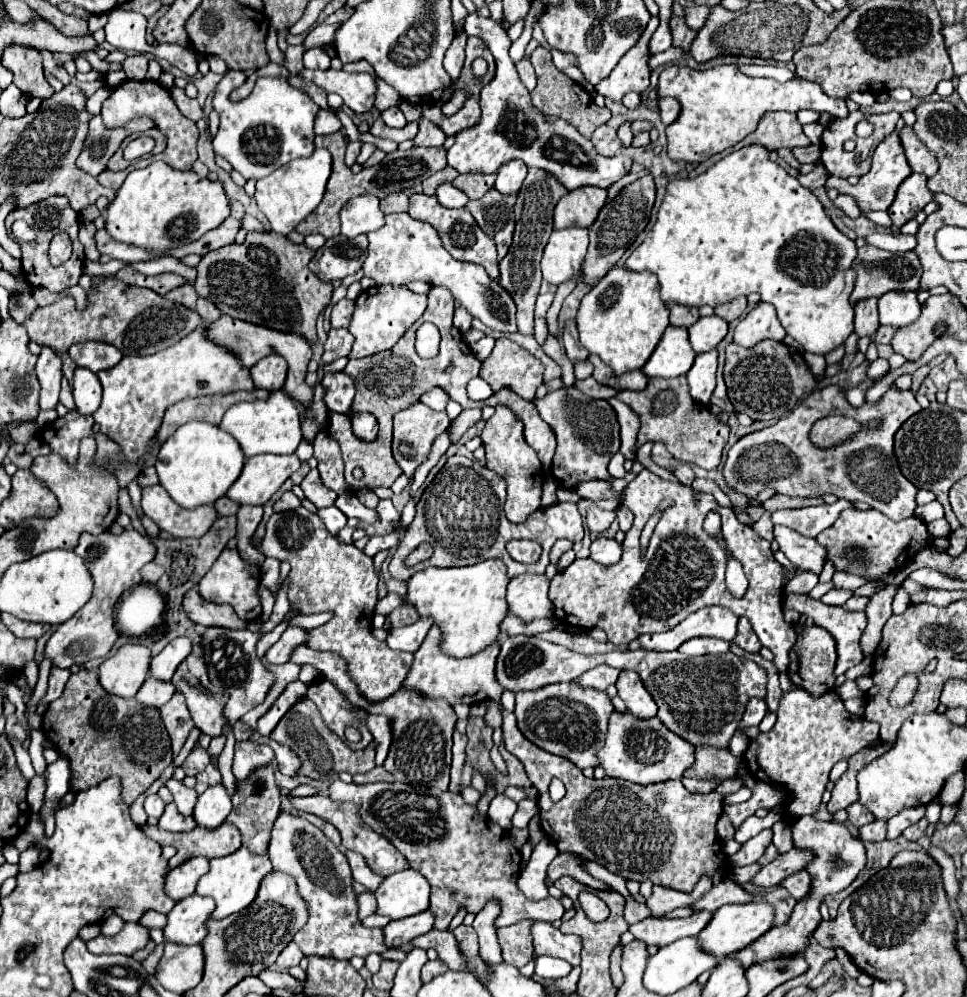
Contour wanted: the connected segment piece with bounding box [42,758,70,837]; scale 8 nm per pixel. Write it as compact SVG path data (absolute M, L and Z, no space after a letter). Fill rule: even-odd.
M58 758L54 764L48 764L46 772L48 772L48 788L46 788L46 798L48 800L42 806L42 814L46 814L46 822L44 822L45 835L50 837L55 831L54 806L68 792L70 766L64 758Z

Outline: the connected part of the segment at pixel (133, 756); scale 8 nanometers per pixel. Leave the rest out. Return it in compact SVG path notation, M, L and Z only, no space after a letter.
M80 670L70 676L62 696L46 710L42 732L58 750L68 754L74 790L96 786L108 776L120 776L122 798L128 806L144 794L172 762L170 738L160 712L152 706L142 706L134 698L126 700L108 694L100 686L98 674L90 670Z

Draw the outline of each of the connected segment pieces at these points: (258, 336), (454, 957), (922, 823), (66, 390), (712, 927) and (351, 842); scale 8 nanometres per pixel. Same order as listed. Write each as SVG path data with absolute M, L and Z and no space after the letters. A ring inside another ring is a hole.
M220 316L216 322L210 324L208 328L208 336L210 340L218 342L220 346L226 346L228 350L232 350L246 368L252 368L262 356L268 356L268 354L280 354L282 358L286 358L288 362L288 378L286 378L286 392L298 402L304 406L304 414L300 418L300 424L302 424L302 436L304 440L308 442L314 442L318 430L320 430L320 424L318 420L314 418L312 414L312 388L304 382L306 378L306 372L308 372L308 362L312 358L312 350L310 350L310 344L298 336L298 334L282 334L282 332L276 332L276 330L270 330L270 328L264 328L264 326L256 326L256 324L248 324L248 322L238 322L230 316Z
M432 930L432 932L428 932L428 934L424 934L424 936L418 936L418 938L414 938L412 942L408 942L406 946L402 946L400 950L404 950L404 952L410 952L410 950L414 950L414 948L424 948L424 950L428 950L428 948L434 948L436 952L438 952L438 958L444 962L444 964L448 964L450 966L450 970L460 970L460 972L470 972L470 974L474 974L478 980L480 980L480 976L474 972L474 970L470 970L468 968L468 964L466 964L466 956L462 954L462 950L460 950L460 946L458 946L458 942L456 942L456 938L454 938L454 934L452 932L442 932L442 930Z
M922 818L922 820L918 820L916 824L912 824L910 828L906 828L906 830L904 830L904 836L906 836L908 840L918 840L918 838L922 838L926 826L928 826L928 822L926 822L926 818Z
M63 377L61 380L60 402L66 406L66 410L74 410L72 390L70 390L70 384L65 377Z
M754 900L754 902L746 902L746 904L728 904L714 912L714 918L706 926L706 930L702 930L698 934L698 938L706 952L710 952L718 958L724 958L724 956L740 952L742 948L746 948L754 940L758 940L762 934L766 934L766 930L770 930L774 926L774 918L776 918L774 906L764 900Z
M316 794L316 796L310 796L310 798L292 798L292 804L300 812L312 812L312 814L332 822L342 836L342 844L348 850L354 850L354 852L362 854L366 858L366 864L374 872L378 872L382 876L388 876L388 874L394 874L394 872L400 872L400 870L408 868L406 858L396 850L396 846L388 838L384 838L382 834L376 834L368 824L364 824L364 820L358 812L358 806L354 802L334 802L326 794Z

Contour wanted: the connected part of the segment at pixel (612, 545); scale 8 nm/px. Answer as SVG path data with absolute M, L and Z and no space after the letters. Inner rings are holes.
M598 536L590 544L590 558L596 560L598 564L616 564L622 556L622 546L614 538Z

